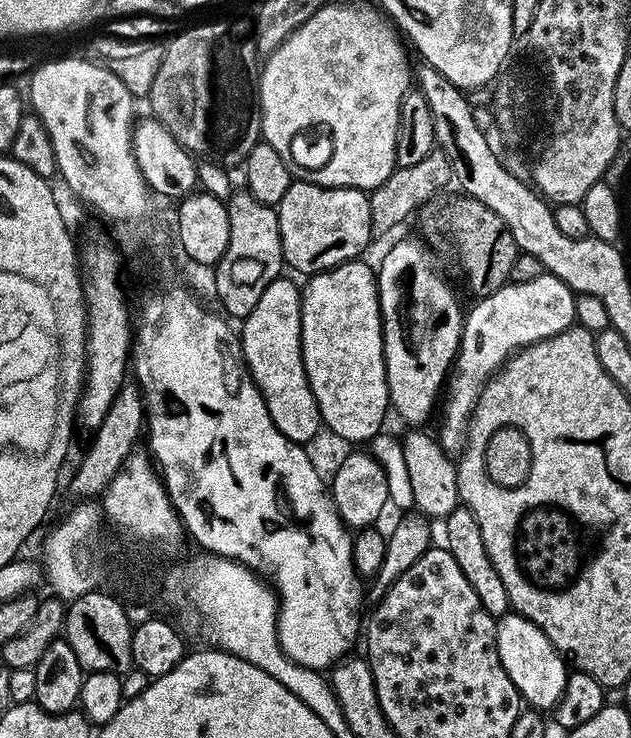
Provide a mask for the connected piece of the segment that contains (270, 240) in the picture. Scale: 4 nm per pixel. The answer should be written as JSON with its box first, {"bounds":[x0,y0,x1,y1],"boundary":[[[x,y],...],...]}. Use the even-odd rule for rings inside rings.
{"bounds":[214,190,285,318],"boundary":[[[247,190],[233,191],[226,203],[228,217],[230,218],[230,246],[226,246],[226,254],[222,254],[220,263],[215,265],[214,268],[214,272],[216,272],[216,296],[220,299],[221,306],[219,305],[219,307],[229,317],[243,318],[249,316],[254,310],[254,306],[258,306],[258,298],[262,298],[266,286],[270,286],[270,282],[281,279],[283,272],[280,271],[285,271],[280,218],[273,205],[258,202],[258,198],[251,196]]]}

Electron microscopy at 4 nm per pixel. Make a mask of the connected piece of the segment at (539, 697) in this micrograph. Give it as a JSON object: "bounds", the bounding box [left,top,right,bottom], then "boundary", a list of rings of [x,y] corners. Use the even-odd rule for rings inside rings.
{"bounds":[496,614,569,710],"boundary":[[[519,614],[499,617],[496,622],[496,645],[502,666],[506,674],[510,674],[510,682],[514,682],[520,691],[520,699],[525,705],[545,710],[554,707],[559,700],[561,703],[569,669],[564,657],[537,624]]]}

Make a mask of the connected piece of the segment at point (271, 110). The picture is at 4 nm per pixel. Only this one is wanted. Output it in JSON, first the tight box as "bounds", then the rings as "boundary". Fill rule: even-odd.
{"bounds":[258,3,414,190],"boundary":[[[325,3],[324,7],[319,8],[306,22],[302,22],[302,26],[298,26],[298,30],[291,32],[286,38],[286,42],[282,42],[282,46],[278,46],[278,50],[274,50],[263,61],[262,71],[258,76],[260,135],[263,143],[274,146],[274,150],[278,150],[278,155],[282,158],[282,162],[286,162],[293,181],[302,184],[317,184],[318,186],[326,186],[327,188],[362,188],[373,190],[382,186],[398,167],[396,163],[396,143],[398,142],[398,130],[400,129],[400,107],[402,106],[404,97],[408,95],[410,89],[413,87],[414,68],[413,65],[408,65],[409,49],[406,47],[401,33],[397,31],[391,19],[383,11],[377,10],[375,7],[373,8],[367,8],[364,4],[360,4],[355,8],[352,4]],[[324,128],[328,128],[329,134],[332,135],[332,153],[329,154],[328,161],[325,164]]]}

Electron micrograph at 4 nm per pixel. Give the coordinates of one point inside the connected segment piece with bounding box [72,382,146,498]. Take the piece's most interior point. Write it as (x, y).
(125, 421)

